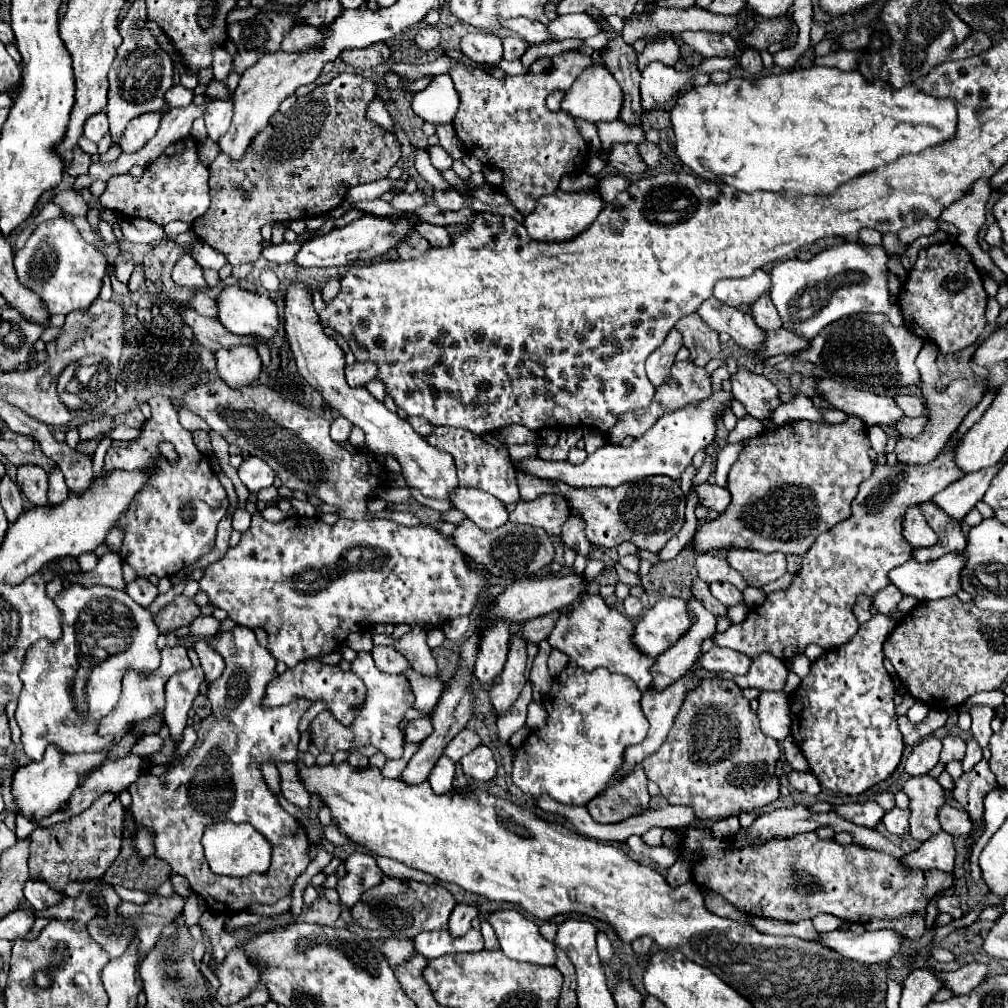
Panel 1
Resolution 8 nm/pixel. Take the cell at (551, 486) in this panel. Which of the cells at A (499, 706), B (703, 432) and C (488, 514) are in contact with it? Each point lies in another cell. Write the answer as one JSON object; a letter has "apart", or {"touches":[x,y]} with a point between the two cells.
{"A":"apart","B":{"touches":[594,487]},"C":"apart"}

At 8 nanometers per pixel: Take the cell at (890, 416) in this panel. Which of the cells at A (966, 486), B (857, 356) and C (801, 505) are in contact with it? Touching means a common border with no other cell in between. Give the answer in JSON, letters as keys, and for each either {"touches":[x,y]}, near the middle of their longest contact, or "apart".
{"A":"apart","B":{"touches":[856,387]},"C":{"touches":[859,418]}}

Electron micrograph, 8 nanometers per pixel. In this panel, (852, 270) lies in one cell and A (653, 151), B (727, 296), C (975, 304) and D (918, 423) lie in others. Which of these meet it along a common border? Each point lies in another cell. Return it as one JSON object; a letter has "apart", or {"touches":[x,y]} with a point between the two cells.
{"A":"apart","B":{"touches":[771,283]},"C":{"touches":[901,314]},"D":"apart"}

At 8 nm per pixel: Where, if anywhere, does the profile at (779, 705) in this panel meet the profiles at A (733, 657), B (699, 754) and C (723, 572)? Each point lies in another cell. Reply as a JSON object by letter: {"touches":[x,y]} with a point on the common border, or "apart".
{"A":"apart","B":{"touches":[762,730]},"C":"apart"}

